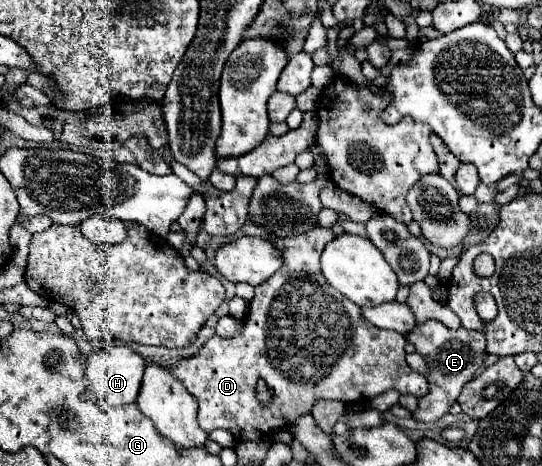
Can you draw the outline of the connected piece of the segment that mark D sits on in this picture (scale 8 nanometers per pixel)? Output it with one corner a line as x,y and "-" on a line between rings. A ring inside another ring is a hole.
311,228
305,234
283,240
273,236
271,242
281,252
283,266
269,280
255,288
255,298
249,302
239,336
221,338
215,334
195,356
177,358
171,366
167,366
169,372
187,388
187,392
197,398
197,420
205,432
225,428
237,440
257,440
271,430
289,426
299,416
309,414
315,400
339,400
343,404
353,404
369,402
387,390
397,390
399,394
411,394
417,398
429,392
427,378
405,362
405,336
369,324
361,316
359,308
343,294
335,292
335,288
331,288
323,278
319,270
319,256
331,238
335,238
331,228
-
259,378
263,378
273,390
275,400
267,408
259,406
255,398
255,386

